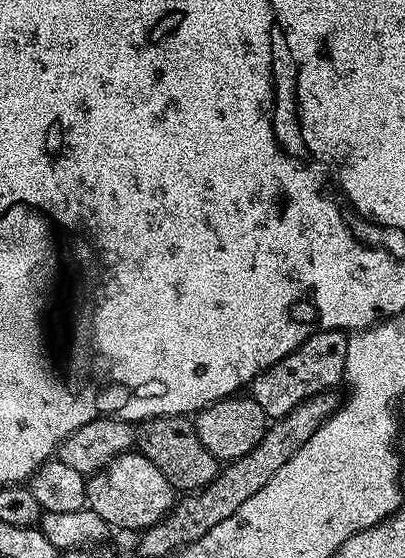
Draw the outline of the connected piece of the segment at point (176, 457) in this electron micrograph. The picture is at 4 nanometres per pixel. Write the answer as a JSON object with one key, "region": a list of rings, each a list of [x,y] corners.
{"region":[[[153,416],[150,420],[141,421],[136,428],[136,448],[182,494],[194,494],[207,488],[220,471],[220,461],[208,454],[193,423],[185,416]]]}

